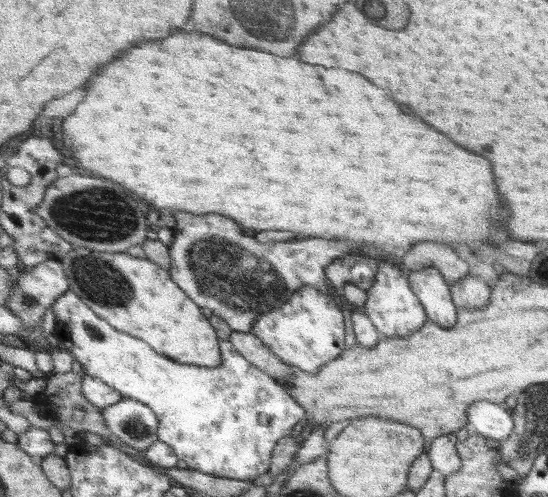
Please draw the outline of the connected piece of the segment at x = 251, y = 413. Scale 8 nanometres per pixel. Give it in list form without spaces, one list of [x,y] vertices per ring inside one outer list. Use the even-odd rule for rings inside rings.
[[[70,290],[58,298],[58,302],[53,306],[53,312],[57,318],[57,326],[55,334],[61,340],[61,347],[72,351],[75,354],[77,360],[82,364],[84,370],[90,376],[101,378],[110,385],[114,390],[122,393],[125,398],[132,398],[149,406],[156,414],[159,428],[157,429],[157,435],[160,441],[164,442],[172,448],[174,455],[178,459],[184,460],[188,465],[188,469],[199,470],[206,474],[212,474],[214,476],[233,478],[236,480],[252,480],[257,476],[268,472],[269,464],[272,462],[274,447],[277,446],[281,439],[291,435],[293,428],[302,419],[305,419],[305,409],[289,395],[288,390],[281,385],[277,380],[263,371],[263,368],[258,368],[246,357],[243,357],[241,353],[234,348],[234,345],[230,341],[221,341],[221,365],[212,367],[203,367],[202,365],[184,364],[180,361],[172,360],[170,357],[164,356],[161,353],[154,352],[153,348],[145,340],[140,340],[138,337],[132,336],[130,333],[124,332],[120,329],[115,329],[113,325],[109,323],[105,318],[97,315],[96,312],[84,300],[78,296],[74,291]]]

